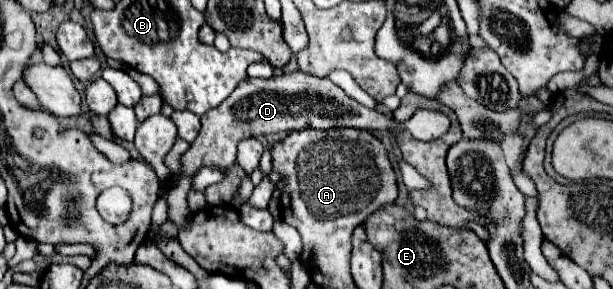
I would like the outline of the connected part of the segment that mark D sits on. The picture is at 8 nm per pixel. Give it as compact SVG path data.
M301 71L295 73L283 73L275 75L271 79L245 79L235 87L235 91L215 109L207 111L201 117L201 131L197 139L191 143L189 151L181 157L183 161L183 177L175 189L167 193L169 203L169 219L177 223L177 227L185 227L187 219L191 217L191 211L187 207L187 191L191 189L191 175L197 173L203 165L215 165L215 167L231 167L235 163L237 155L237 143L247 137L259 137L269 133L285 133L295 129L335 129L335 127L355 127L355 129L407 129L415 139L419 141L431 141L439 139L447 133L449 117L443 111L431 111L431 109L419 109L415 115L399 125L393 119L367 109L345 95L343 89L339 89L335 83L331 83L327 77L319 79Z

